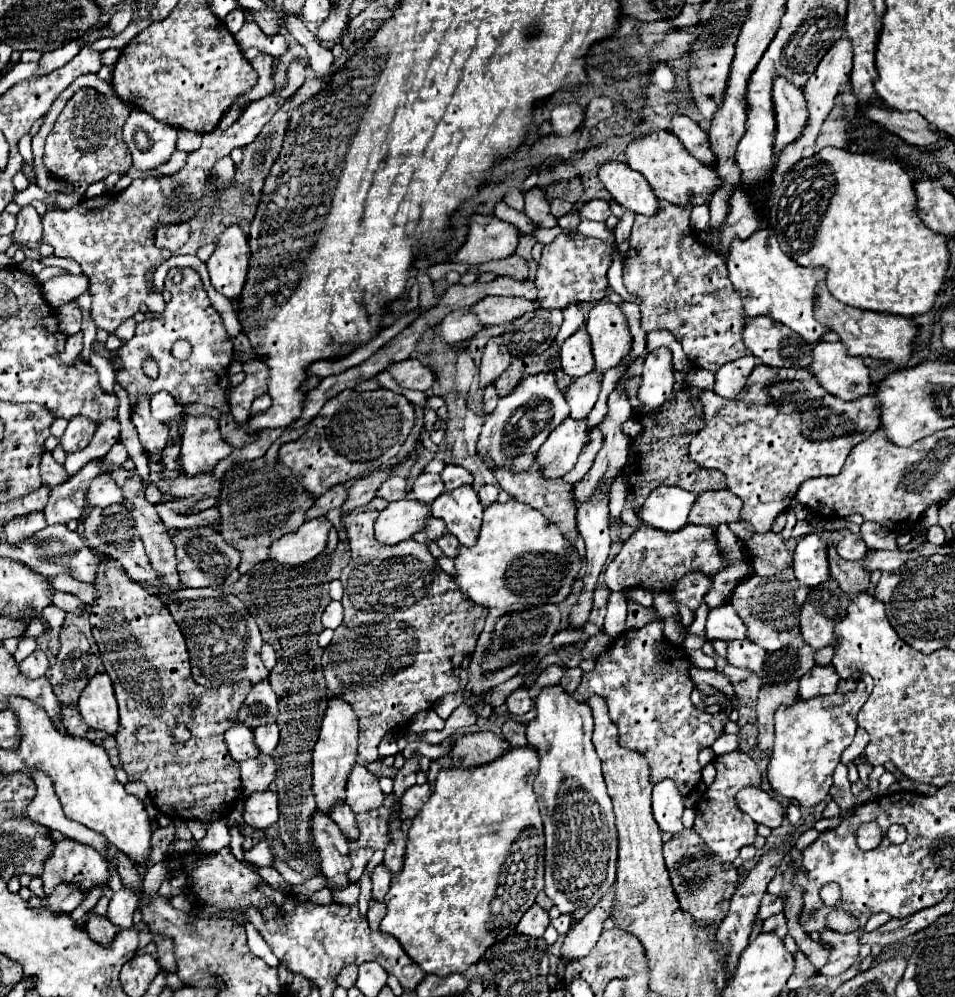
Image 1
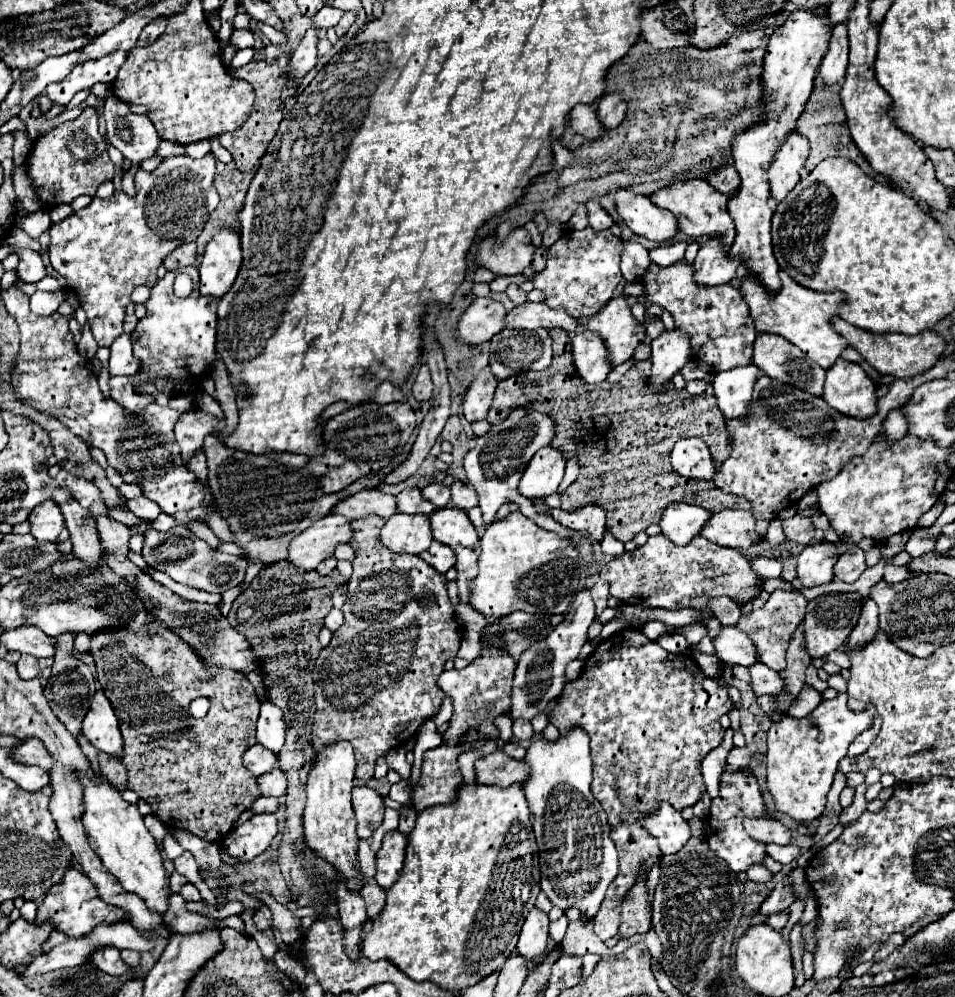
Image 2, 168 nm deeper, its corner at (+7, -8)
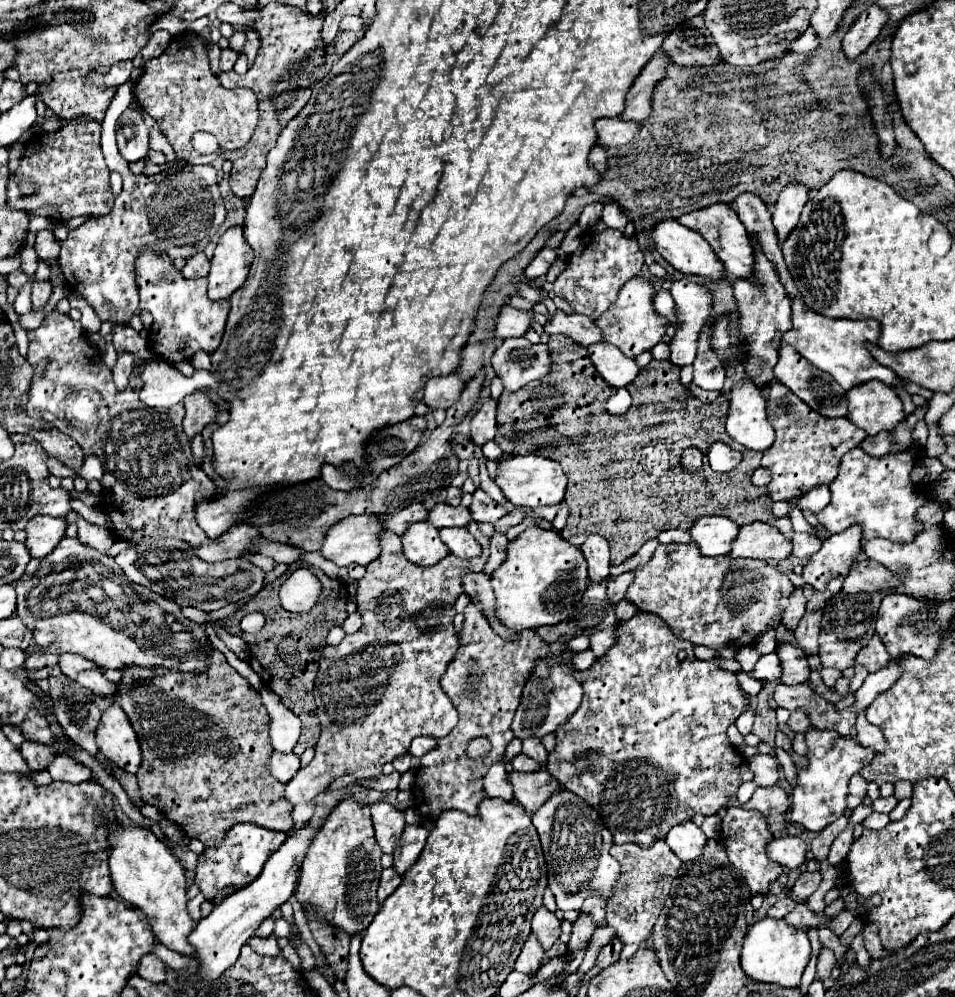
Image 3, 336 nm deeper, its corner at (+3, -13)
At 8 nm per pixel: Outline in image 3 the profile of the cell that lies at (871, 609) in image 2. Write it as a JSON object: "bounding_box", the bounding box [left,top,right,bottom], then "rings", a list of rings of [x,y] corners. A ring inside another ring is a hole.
{"bounding_box":[857,635,891,673],"rings":[[[873,635],[867,643],[867,647],[863,647],[857,655],[857,663],[865,665],[871,673],[875,673],[877,669],[885,667],[891,661],[889,653],[885,651],[885,645],[881,643],[881,639],[877,639],[877,635]]]}

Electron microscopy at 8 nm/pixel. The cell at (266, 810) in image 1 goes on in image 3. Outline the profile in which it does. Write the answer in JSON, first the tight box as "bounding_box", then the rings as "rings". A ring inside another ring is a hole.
{"bounding_box":[195,823,287,901],"rings":[[[253,823],[233,825],[233,829],[229,829],[225,833],[223,843],[219,843],[217,847],[207,847],[197,857],[195,883],[201,889],[203,897],[207,901],[213,901],[219,895],[219,891],[223,891],[223,889],[237,891],[237,889],[249,885],[261,873],[261,867],[265,865],[265,859],[269,859],[269,855],[273,855],[273,851],[277,851],[283,845],[285,839],[287,839],[285,833],[269,831],[269,829],[257,827]]]}

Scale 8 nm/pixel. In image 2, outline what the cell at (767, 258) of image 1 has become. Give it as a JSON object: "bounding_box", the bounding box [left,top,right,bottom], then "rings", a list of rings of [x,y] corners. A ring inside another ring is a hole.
{"bounding_box":[739,270,847,368],"rings":[[[747,270],[745,276],[741,278],[739,292],[745,304],[749,306],[749,314],[753,318],[755,330],[783,336],[799,350],[803,350],[803,354],[811,358],[815,364],[819,364],[821,368],[829,368],[841,356],[841,350],[847,346],[847,340],[839,336],[829,324],[831,316],[837,314],[837,304],[845,296],[839,290],[831,290],[831,292],[809,290],[793,282],[793,278],[789,278],[789,274],[785,274],[783,270],[779,270],[779,276],[783,286],[777,292],[769,292],[751,270]]]}

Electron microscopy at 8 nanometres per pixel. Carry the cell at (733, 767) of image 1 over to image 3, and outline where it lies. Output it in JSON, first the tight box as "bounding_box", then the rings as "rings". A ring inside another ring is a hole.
{"bounding_box":[723,807,783,895],"rings":[[[729,807],[723,817],[723,843],[727,847],[727,855],[733,867],[737,867],[749,885],[753,895],[767,895],[769,885],[783,873],[783,867],[779,863],[773,863],[765,855],[765,845],[773,839],[771,831],[767,829],[767,821],[757,811],[745,811],[741,807]]]}

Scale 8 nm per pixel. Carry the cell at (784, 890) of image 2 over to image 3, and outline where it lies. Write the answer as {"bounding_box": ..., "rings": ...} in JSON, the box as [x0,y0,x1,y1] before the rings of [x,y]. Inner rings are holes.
{"bounding_box":[787,871,821,899],"rings":[[[819,871],[817,873],[801,873],[797,883],[787,891],[787,895],[789,897],[807,899],[807,897],[811,897],[817,891],[819,883],[821,883],[821,873]]]}

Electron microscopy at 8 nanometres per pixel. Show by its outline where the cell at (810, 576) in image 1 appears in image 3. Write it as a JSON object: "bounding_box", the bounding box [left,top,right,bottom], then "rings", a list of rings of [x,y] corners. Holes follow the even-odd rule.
{"bounding_box":[803,527,861,595],"rings":[[[861,527],[831,535],[803,567],[803,579],[817,591],[837,595],[861,553]]]}

